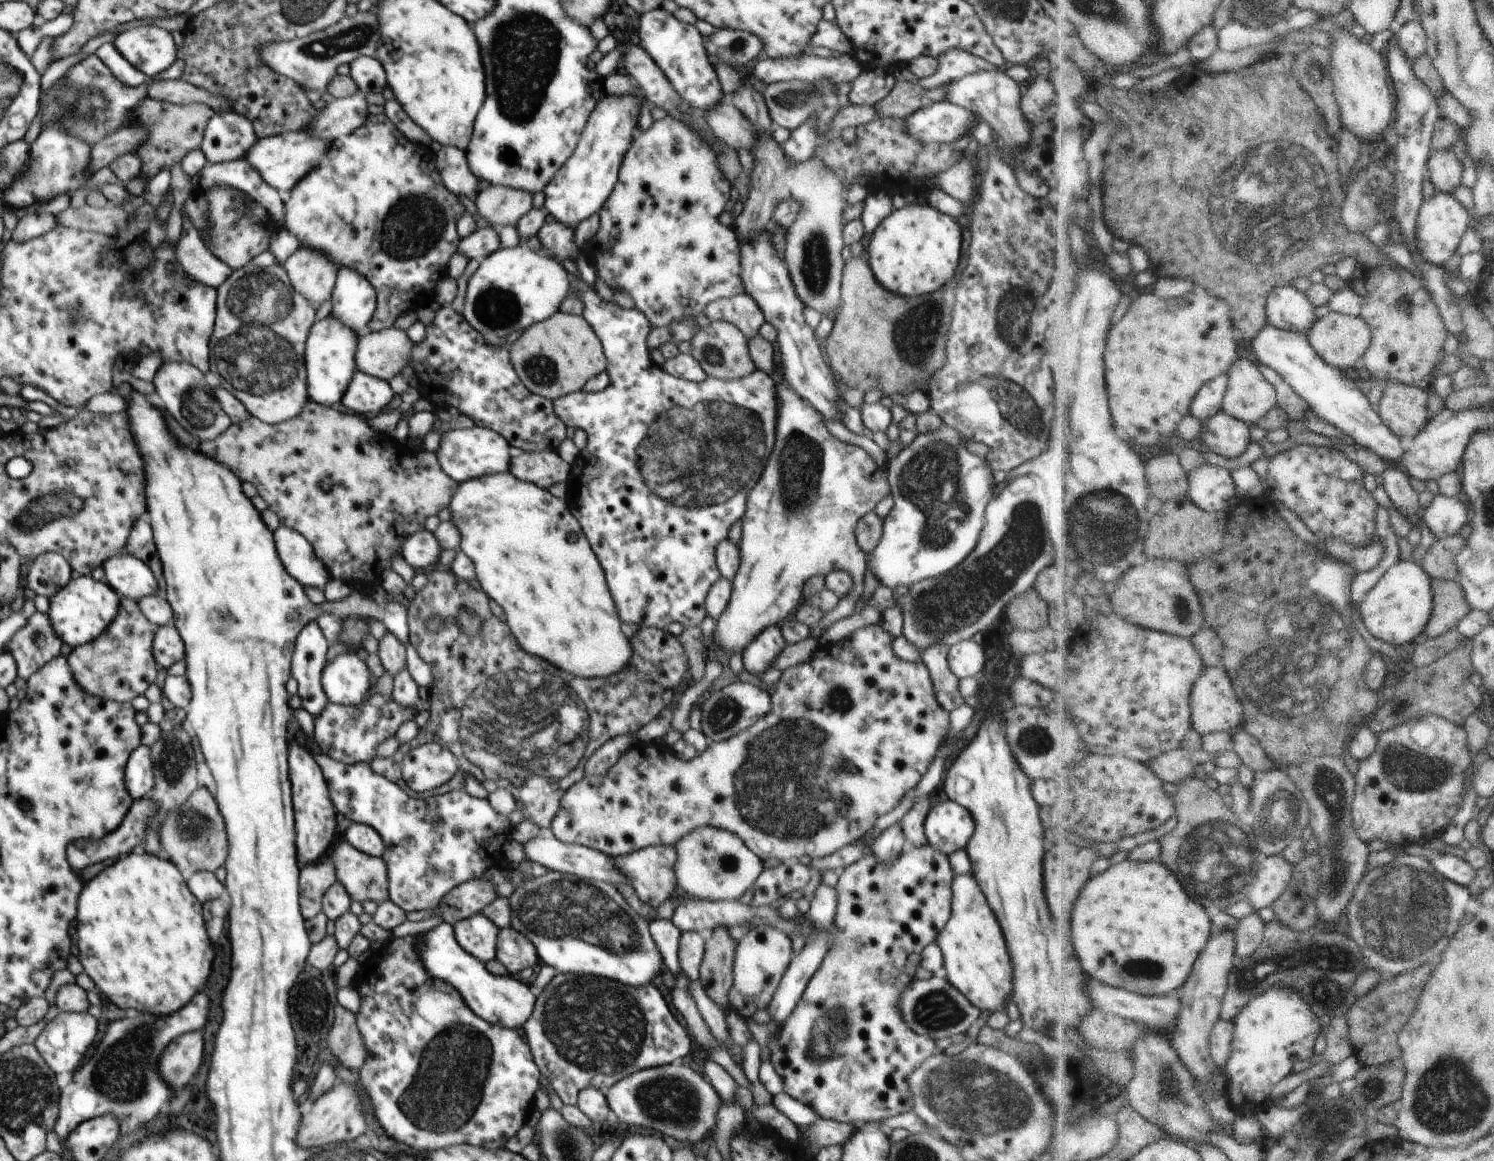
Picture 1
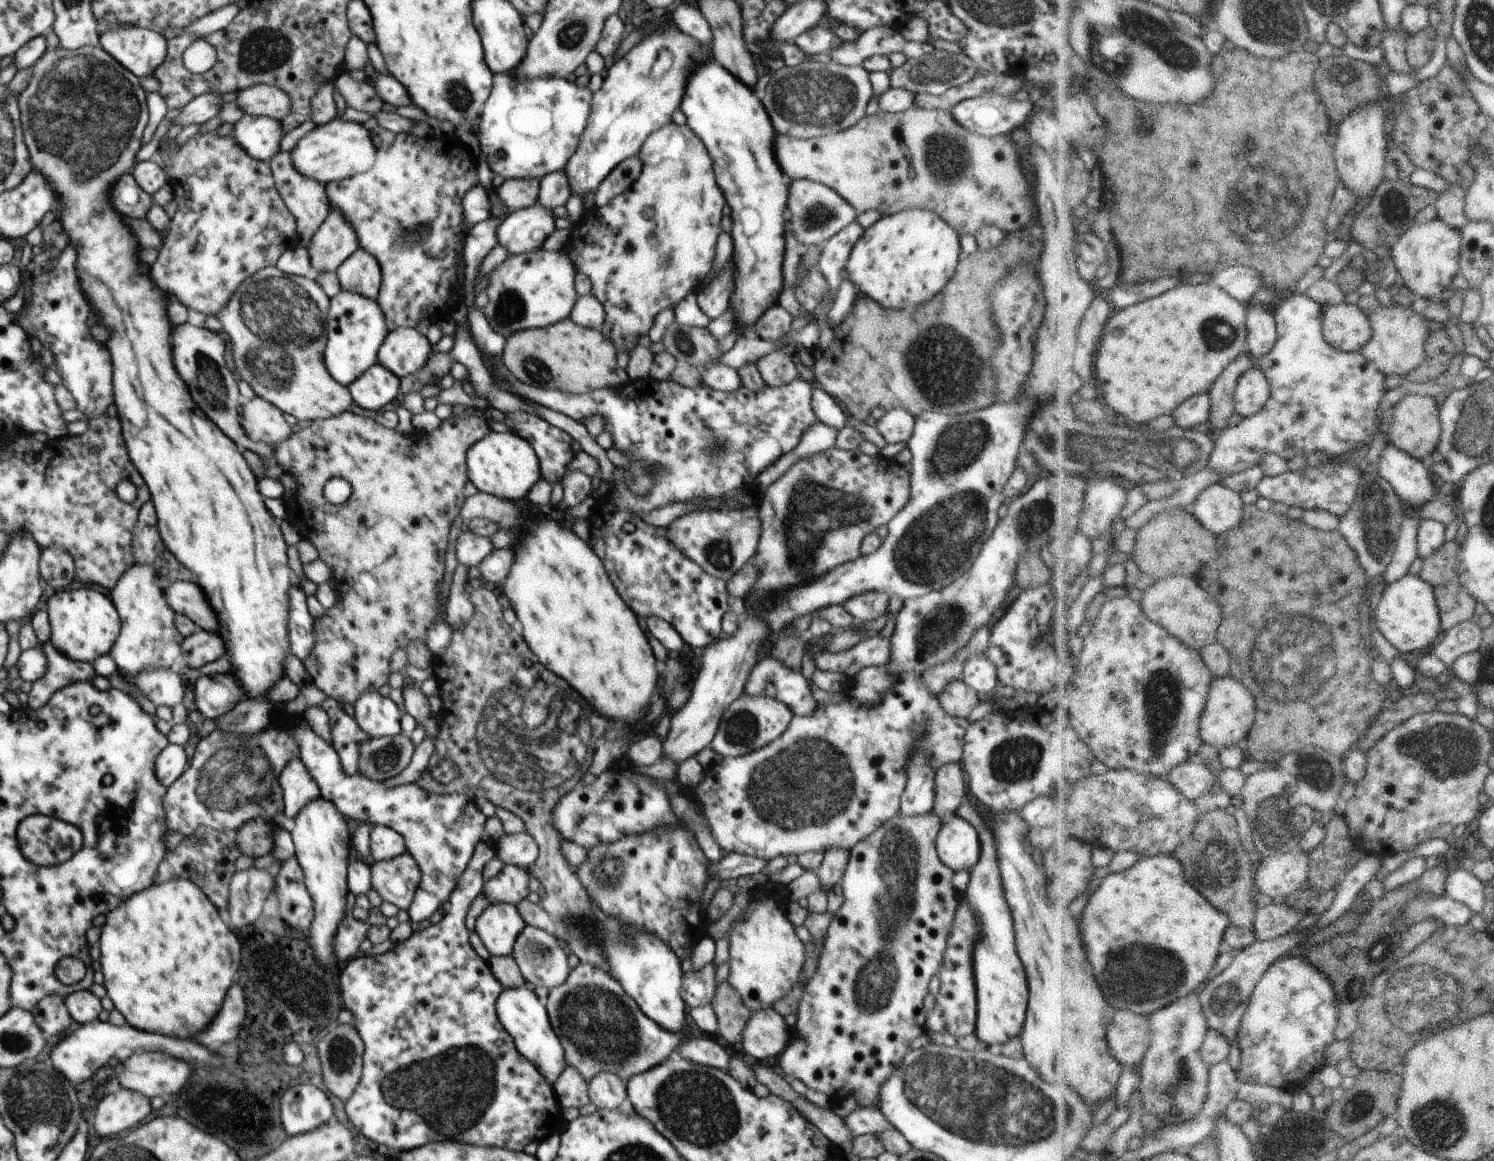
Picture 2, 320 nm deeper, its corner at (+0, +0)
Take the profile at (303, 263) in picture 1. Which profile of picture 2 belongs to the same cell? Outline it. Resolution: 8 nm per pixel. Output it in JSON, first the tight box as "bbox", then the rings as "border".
{"bbox":[308,208,359,277],"border":[[[332,208],[320,228],[314,233],[308,252],[313,269],[321,277],[324,273],[334,272],[353,252],[356,252],[358,247],[359,240],[355,228],[342,211]]]}

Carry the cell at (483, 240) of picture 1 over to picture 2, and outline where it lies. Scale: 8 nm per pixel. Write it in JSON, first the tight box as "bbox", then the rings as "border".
{"bbox":[497,203,554,255],"border":[[[536,203],[525,209],[511,211],[497,230],[498,244],[511,255],[534,251],[554,232],[552,210]]]}

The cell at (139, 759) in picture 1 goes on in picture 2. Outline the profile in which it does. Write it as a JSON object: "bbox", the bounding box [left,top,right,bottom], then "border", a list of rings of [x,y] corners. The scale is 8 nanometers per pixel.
{"bbox":[154,744,188,787],"border":[[[168,744],[156,758],[154,770],[158,780],[169,787],[175,780],[178,780],[188,766],[188,756],[186,750],[177,744]]]}

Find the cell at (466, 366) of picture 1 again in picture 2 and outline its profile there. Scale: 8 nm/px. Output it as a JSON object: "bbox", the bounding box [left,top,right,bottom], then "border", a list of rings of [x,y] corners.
{"bbox":[502,410,574,484],"border":[[[518,410],[518,412],[506,412],[504,415],[505,419],[502,422],[506,424],[510,432],[524,438],[534,449],[540,461],[541,476],[553,484],[561,483],[563,477],[571,469],[572,463],[570,463],[570,460],[574,456],[572,451],[573,439],[564,430],[551,426],[536,414]]]}

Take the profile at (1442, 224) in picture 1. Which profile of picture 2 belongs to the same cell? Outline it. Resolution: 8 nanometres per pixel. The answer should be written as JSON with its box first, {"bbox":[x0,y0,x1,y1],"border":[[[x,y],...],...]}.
{"bbox":[1393,219,1463,299],"border":[[[1444,219],[1426,224],[1416,223],[1393,248],[1393,257],[1405,283],[1422,298],[1438,299],[1460,276],[1463,256],[1463,233]]]}

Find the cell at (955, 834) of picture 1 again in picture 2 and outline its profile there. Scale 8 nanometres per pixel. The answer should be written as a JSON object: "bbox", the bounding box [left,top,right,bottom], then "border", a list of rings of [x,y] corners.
{"bbox":[936,815,981,871],"border":[[[959,815],[950,821],[941,822],[936,836],[936,852],[939,860],[948,868],[957,871],[971,871],[981,855],[979,833]]]}

